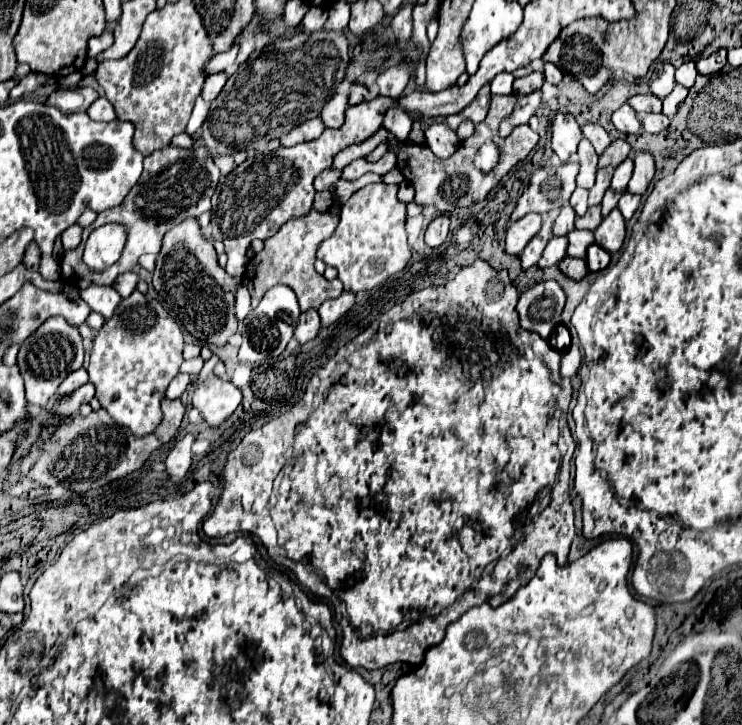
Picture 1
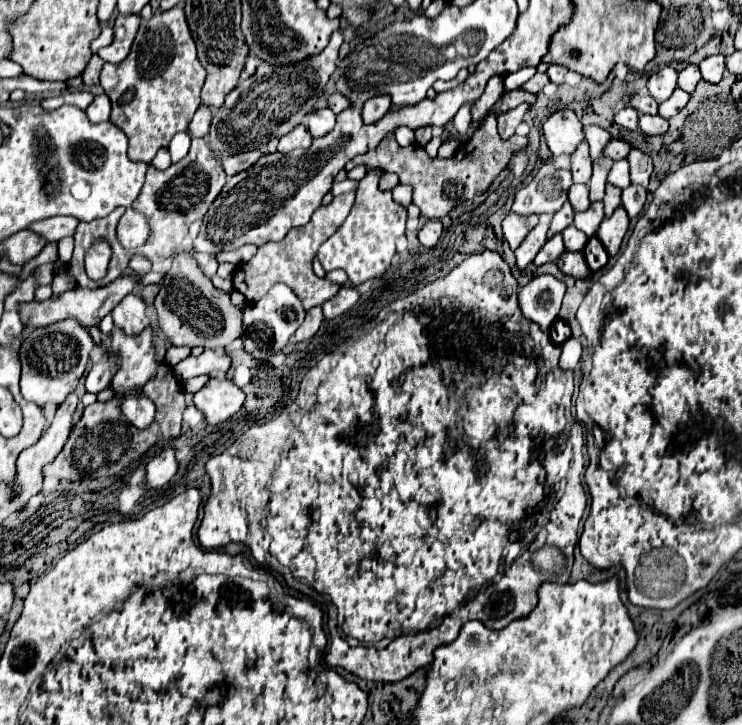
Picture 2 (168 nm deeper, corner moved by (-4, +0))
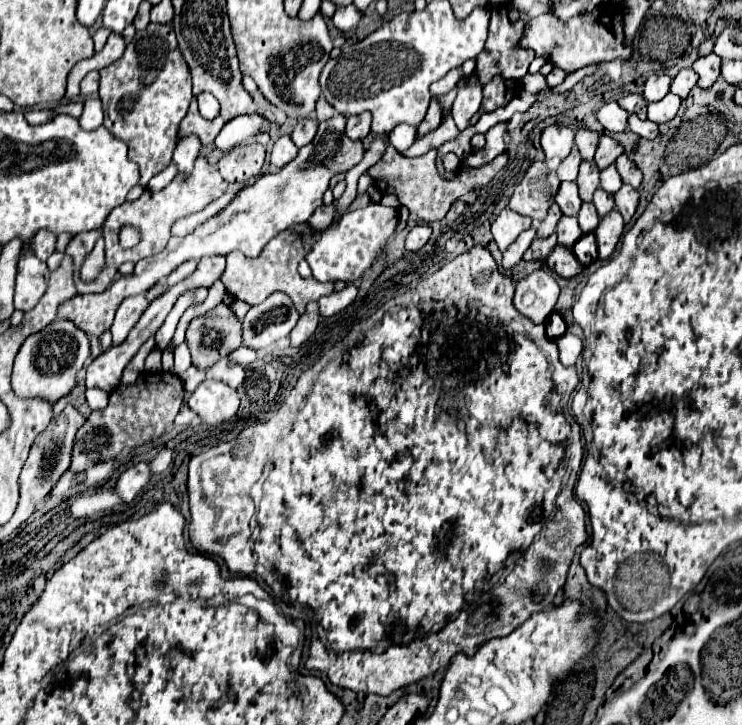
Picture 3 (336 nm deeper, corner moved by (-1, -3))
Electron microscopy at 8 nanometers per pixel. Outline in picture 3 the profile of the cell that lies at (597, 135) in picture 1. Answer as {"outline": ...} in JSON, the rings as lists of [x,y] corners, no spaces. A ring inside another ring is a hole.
{"outline":[[[579,129],[579,131],[575,133],[575,145],[577,145],[579,153],[581,153],[581,159],[585,159],[585,161],[593,161],[597,141],[599,141],[599,133],[595,133],[595,131]]]}

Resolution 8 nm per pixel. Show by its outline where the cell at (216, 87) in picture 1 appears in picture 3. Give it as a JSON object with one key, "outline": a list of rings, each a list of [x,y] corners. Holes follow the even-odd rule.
{"outline":[[[193,137],[181,139],[181,143],[175,147],[175,153],[173,153],[173,159],[171,159],[171,163],[177,165],[177,175],[191,173],[193,163],[199,155],[199,149],[201,149],[201,145],[197,143],[197,139],[193,139]]]}

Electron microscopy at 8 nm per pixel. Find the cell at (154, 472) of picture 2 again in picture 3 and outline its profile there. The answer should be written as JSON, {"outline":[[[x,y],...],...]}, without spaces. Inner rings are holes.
{"outline":[[[135,463],[119,475],[117,483],[113,485],[113,491],[121,499],[121,503],[131,503],[133,497],[141,491],[141,487],[147,485],[149,477],[151,477],[149,465],[147,463]]]}

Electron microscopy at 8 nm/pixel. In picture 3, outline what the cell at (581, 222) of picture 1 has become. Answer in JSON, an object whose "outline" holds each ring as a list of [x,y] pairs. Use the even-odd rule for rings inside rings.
{"outline":[[[583,203],[577,219],[579,219],[579,227],[581,227],[583,233],[591,233],[591,231],[595,231],[597,225],[599,225],[599,215],[597,215],[593,203]]]}

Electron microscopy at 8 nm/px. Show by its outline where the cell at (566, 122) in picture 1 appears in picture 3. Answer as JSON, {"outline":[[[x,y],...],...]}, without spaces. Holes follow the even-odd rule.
{"outline":[[[549,125],[541,135],[541,147],[543,147],[547,159],[551,159],[551,157],[565,159],[571,153],[573,139],[575,139],[573,129],[563,127],[563,125]]]}

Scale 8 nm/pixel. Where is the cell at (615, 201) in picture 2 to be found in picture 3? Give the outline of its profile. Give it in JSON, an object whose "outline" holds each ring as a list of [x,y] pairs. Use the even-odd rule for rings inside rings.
{"outline":[[[597,189],[597,191],[595,191],[593,203],[595,203],[595,207],[597,207],[599,217],[605,217],[605,215],[607,215],[609,211],[613,211],[613,207],[615,207],[613,195],[611,195],[611,193],[607,193],[607,191],[603,191],[603,189]]]}

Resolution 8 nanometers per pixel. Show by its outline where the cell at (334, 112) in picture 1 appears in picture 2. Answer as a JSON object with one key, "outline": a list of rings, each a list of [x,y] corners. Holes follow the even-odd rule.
{"outline":[[[326,106],[326,108],[314,110],[306,124],[308,124],[308,130],[312,132],[312,136],[320,138],[320,136],[328,134],[336,126],[336,114]]]}

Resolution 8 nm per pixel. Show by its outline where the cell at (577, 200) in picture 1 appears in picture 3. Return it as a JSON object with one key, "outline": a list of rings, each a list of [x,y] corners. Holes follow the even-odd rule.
{"outline":[[[563,181],[557,195],[555,195],[555,203],[563,211],[563,215],[577,215],[579,207],[581,207],[581,199],[577,195],[577,185]]]}

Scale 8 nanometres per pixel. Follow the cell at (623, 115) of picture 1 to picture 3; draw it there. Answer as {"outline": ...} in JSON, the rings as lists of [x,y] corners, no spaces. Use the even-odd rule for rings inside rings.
{"outline":[[[615,101],[603,105],[603,107],[597,111],[597,121],[599,121],[607,131],[611,131],[611,133],[621,133],[621,131],[625,131],[625,129],[627,129],[627,123],[625,123],[627,117],[629,117],[629,115],[627,115]]]}

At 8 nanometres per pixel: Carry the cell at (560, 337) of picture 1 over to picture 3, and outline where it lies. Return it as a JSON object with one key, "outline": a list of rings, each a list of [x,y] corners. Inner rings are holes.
{"outline":[[[555,311],[549,315],[544,324],[546,324],[546,334],[550,339],[561,337],[567,330],[567,325],[563,318]]]}

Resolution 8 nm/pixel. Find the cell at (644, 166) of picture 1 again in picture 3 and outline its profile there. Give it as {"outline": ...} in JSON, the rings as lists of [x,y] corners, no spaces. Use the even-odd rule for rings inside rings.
{"outline":[[[627,155],[617,157],[615,167],[617,167],[623,183],[629,183],[633,189],[639,189],[639,185],[641,185],[641,171],[635,167],[635,163]]]}

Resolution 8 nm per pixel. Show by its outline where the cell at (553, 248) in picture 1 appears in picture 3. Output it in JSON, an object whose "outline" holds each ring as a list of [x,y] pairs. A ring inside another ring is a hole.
{"outline":[[[555,235],[545,237],[545,239],[539,239],[539,237],[537,237],[537,239],[531,243],[531,247],[525,251],[523,259],[525,259],[525,261],[543,261],[543,259],[553,251],[555,245],[557,245],[557,237],[555,237]]]}

